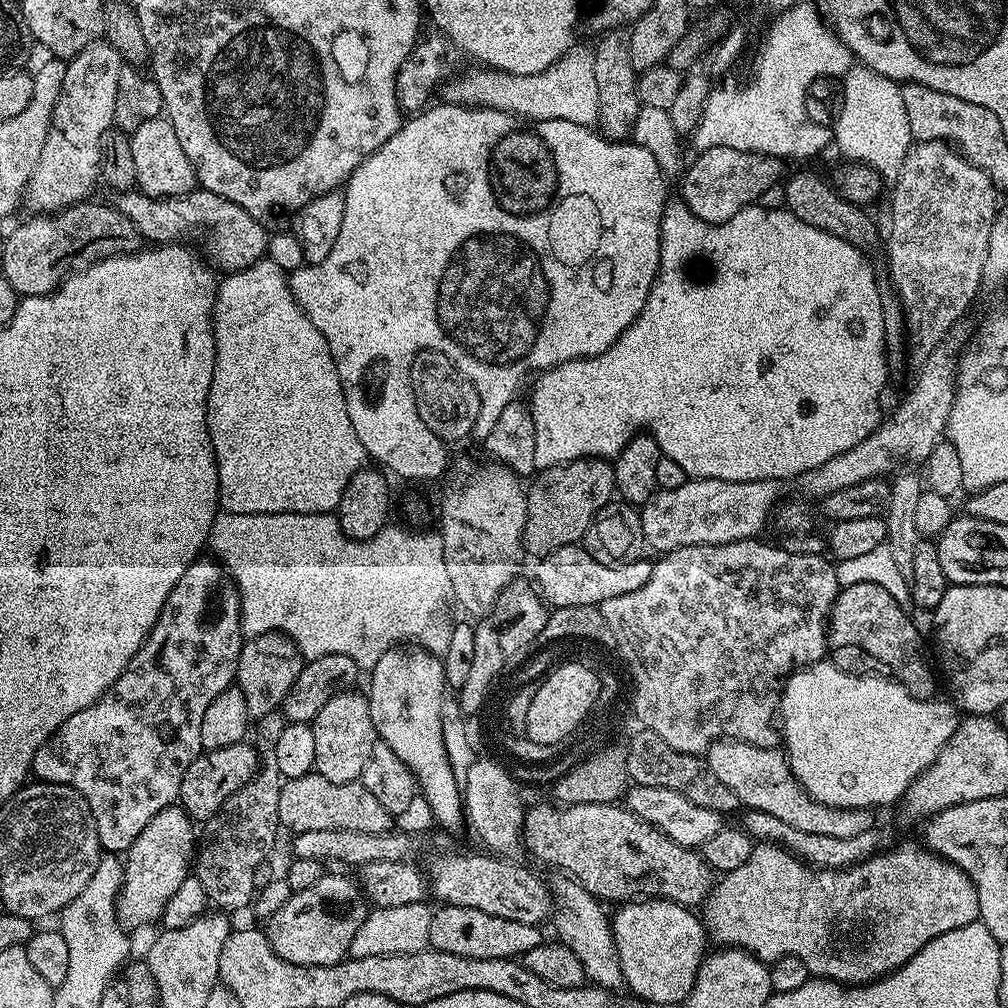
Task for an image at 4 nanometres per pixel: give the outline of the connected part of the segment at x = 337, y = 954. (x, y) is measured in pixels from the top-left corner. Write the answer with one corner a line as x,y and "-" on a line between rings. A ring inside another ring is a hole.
325,874
310,890
293,892
292,897
274,915
267,917
266,935
270,946
282,958
298,966
330,966
341,963
350,953
350,942
358,926
368,916
369,901
355,879

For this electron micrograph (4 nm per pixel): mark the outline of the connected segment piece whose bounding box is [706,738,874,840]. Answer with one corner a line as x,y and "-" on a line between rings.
716,740
711,744
706,753
708,769
722,782
722,786
730,786
736,797
740,799
745,809
753,812
765,812
774,814
774,818
786,822
786,826
794,826
794,830
802,830
806,834
830,834
830,838
855,838
858,834
866,834
874,826
873,813
863,808
827,808
825,804
819,804
813,796
809,796
800,783
792,776
788,765
787,755
775,747
759,748
753,744
745,744
742,740

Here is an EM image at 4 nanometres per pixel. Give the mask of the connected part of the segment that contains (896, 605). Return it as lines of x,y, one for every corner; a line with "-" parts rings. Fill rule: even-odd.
855,584
849,588
841,587
832,603
832,615
830,617
830,628
833,635
853,636
870,655
876,660
881,660
886,667
892,668
891,675
899,680
905,688
914,696
928,698
933,695
936,684
932,681
932,672
928,669
926,661
920,657
920,632
912,625
910,617
904,613
905,605
895,600
889,592
882,590
877,584

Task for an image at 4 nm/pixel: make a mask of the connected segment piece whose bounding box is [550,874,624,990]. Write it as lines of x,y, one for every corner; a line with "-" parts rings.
567,874
557,875
556,881
551,881
550,891
554,897
554,921
556,920
556,932
559,943
565,944
570,950
574,950
574,954
578,954
578,962
582,962
585,977
597,988
607,988
616,990
624,984
624,975
620,969
620,959
618,958
618,950
616,943
612,937
612,925
610,923
609,913
604,913
605,905
597,900
595,896
591,896
577,880
573,880

